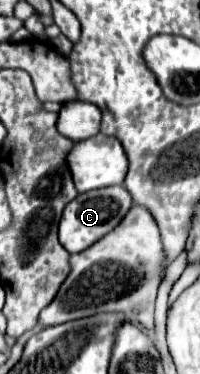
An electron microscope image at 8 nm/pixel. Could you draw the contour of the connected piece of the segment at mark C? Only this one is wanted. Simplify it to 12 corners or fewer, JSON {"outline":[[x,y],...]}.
{"outline":[[124,186],[78,194],[62,212],[60,244],[86,250],[132,206]]}

